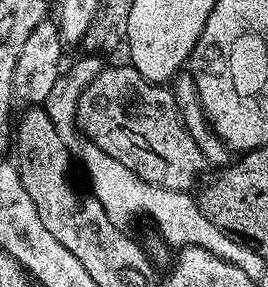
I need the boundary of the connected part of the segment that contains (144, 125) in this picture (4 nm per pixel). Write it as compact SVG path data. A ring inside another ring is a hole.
M129 65L103 66L98 76L82 90L76 108L76 126L89 142L104 149L108 157L116 157L116 161L132 169L136 177L157 187L193 192L199 186L198 178L201 177L202 170L207 170L208 167L204 153L200 153L200 145L192 141L192 133L188 133L176 109L173 90L166 85L149 83L137 69Z

